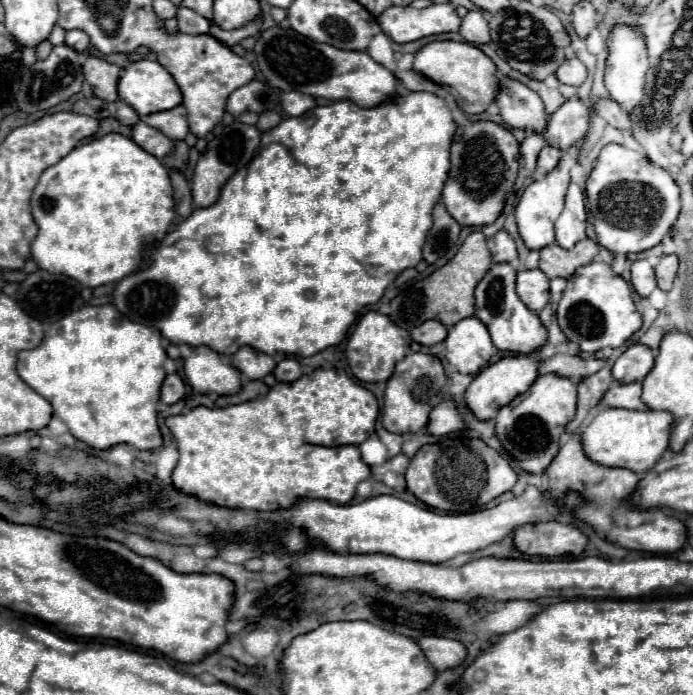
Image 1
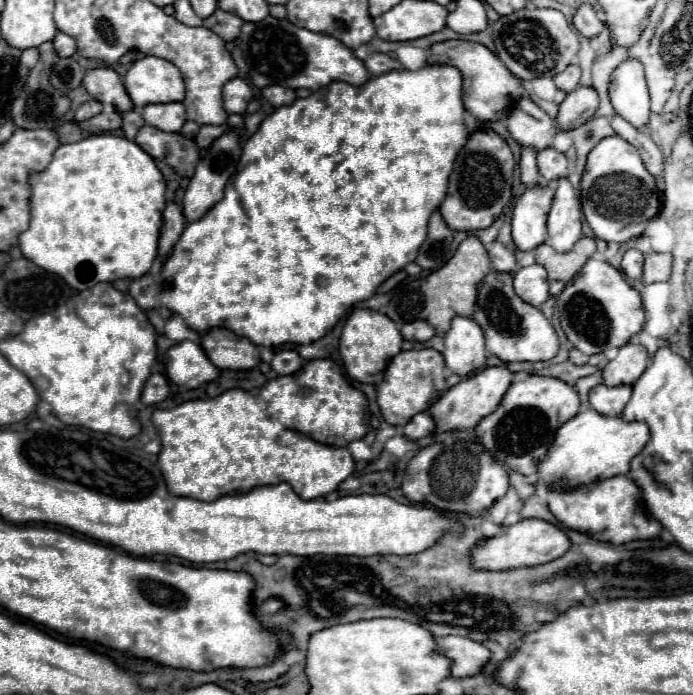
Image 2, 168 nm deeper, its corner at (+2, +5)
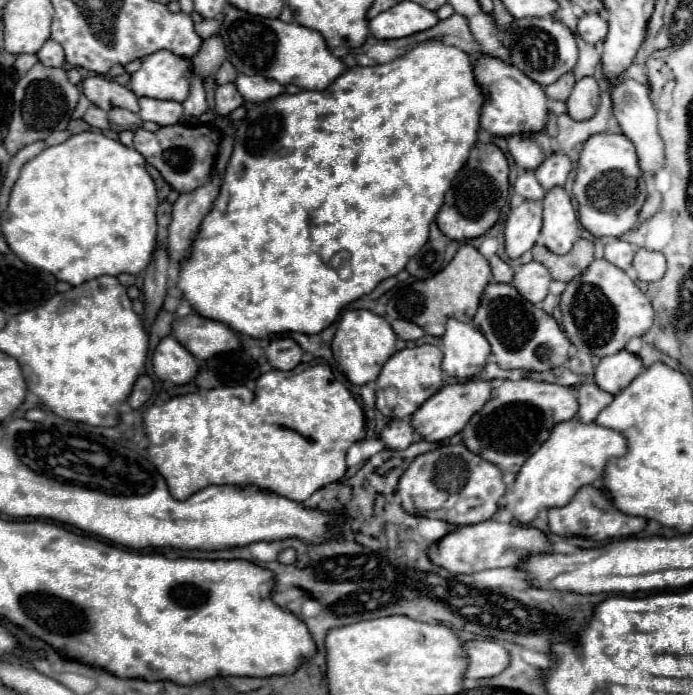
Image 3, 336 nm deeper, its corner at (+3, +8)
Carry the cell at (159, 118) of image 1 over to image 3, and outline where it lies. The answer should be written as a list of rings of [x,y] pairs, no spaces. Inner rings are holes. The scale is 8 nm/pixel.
[[[140,98],[140,116],[142,120],[156,122],[158,126],[172,126],[182,120],[182,104],[170,100]]]

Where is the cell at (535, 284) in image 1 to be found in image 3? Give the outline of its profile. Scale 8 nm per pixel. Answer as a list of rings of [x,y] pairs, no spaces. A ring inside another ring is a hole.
[[[534,260],[518,266],[512,280],[514,288],[532,304],[542,302],[548,296],[550,282],[552,282],[550,272],[540,262],[534,262]]]

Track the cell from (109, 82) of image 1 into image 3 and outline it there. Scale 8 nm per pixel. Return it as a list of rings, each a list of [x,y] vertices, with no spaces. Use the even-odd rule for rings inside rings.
[[[90,76],[82,82],[82,90],[86,94],[86,98],[100,106],[102,110],[110,110],[114,106],[126,108],[130,112],[138,112],[138,98],[134,96],[134,92],[122,84],[118,84],[112,78],[106,76]]]

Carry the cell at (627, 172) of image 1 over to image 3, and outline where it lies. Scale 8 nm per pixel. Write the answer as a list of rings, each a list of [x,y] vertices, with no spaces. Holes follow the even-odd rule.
[[[624,134],[590,136],[580,152],[572,192],[578,200],[578,214],[582,226],[596,238],[620,238],[624,232],[632,230],[638,224],[638,214],[646,200],[646,182],[638,166],[634,144]]]

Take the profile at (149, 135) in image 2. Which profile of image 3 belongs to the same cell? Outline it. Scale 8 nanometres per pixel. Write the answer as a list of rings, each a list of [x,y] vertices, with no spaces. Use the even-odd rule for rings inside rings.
[[[174,124],[174,126],[158,128],[156,132],[138,128],[134,134],[134,148],[146,158],[148,164],[152,164],[160,170],[160,174],[166,178],[166,182],[174,190],[192,192],[198,186],[208,182],[208,176],[214,166],[214,158],[218,154],[220,138],[222,138],[220,132],[208,124],[202,124],[202,126]]]

